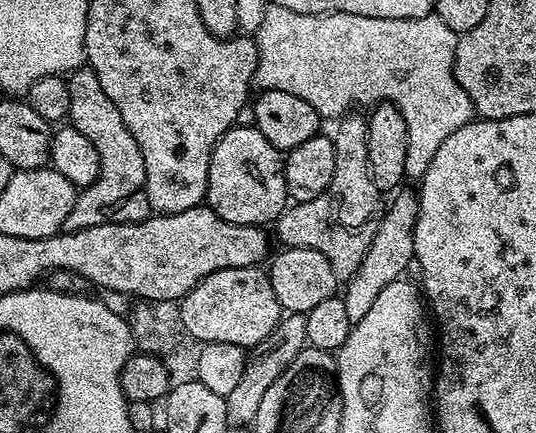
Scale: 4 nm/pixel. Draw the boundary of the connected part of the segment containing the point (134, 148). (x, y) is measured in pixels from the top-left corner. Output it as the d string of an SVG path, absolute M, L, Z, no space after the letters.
M88 66L77 68L74 72L68 73L67 79L71 90L71 110L67 120L75 130L79 130L79 134L95 142L95 150L99 150L99 178L95 178L91 186L78 191L75 206L71 214L67 214L64 231L74 232L104 224L138 224L140 220L146 220L151 214L151 209L145 193L145 167L139 142L131 138L131 130L127 130L127 122L123 122L123 114L119 114L115 102L111 102L111 98L103 94L103 86L99 86L99 78L95 78L92 68Z

